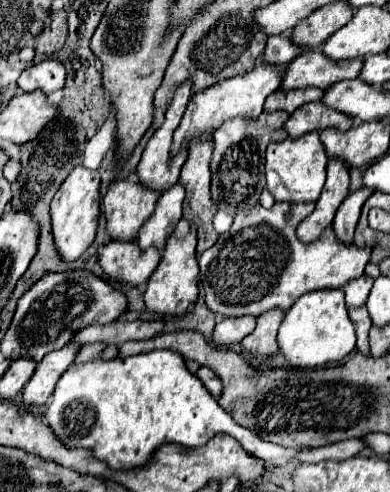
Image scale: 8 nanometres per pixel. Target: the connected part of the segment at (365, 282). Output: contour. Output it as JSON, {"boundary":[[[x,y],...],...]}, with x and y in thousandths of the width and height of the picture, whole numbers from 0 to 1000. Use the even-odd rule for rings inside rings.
{"boundary":[[[923,561],[913,569],[897,569],[887,581],[882,581],[882,598],[887,598],[887,622],[892,626],[923,626],[938,618],[944,610],[944,598],[954,589],[954,577],[959,569],[949,561]]]}

